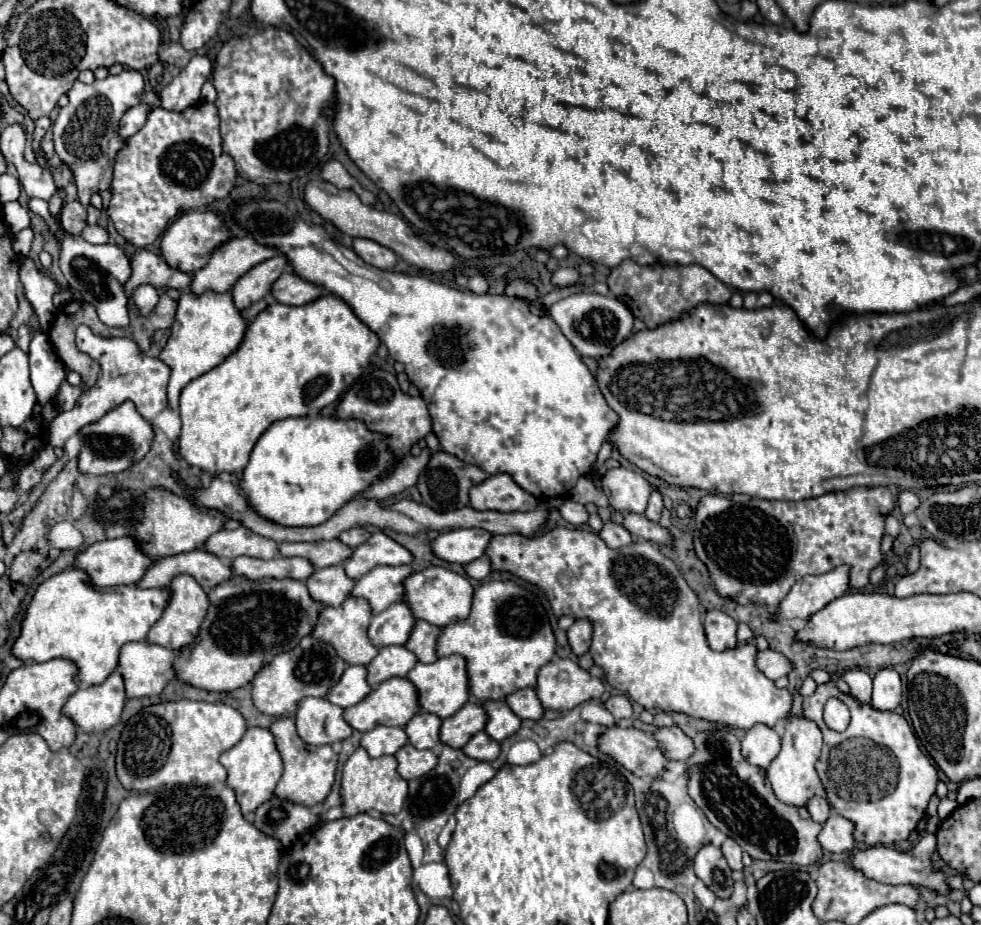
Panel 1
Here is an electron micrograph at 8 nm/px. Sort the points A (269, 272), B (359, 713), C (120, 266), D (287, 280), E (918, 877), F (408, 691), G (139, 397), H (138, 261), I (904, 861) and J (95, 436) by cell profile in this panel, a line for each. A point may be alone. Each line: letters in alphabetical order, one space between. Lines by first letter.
A
B F
C
D
E I
G
H
J

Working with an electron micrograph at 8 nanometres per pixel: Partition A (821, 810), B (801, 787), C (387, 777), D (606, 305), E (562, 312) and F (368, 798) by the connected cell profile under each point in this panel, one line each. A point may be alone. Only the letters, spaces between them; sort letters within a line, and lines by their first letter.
A
B
C F
D E

